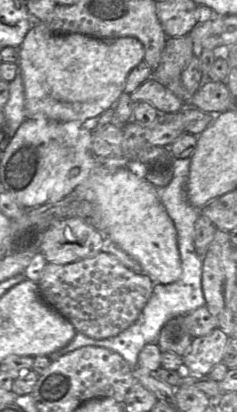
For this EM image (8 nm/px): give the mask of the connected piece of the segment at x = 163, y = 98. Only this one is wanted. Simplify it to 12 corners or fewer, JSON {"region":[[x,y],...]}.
{"region":[[153,78],[130,96],[159,113],[179,112],[181,99]]}

